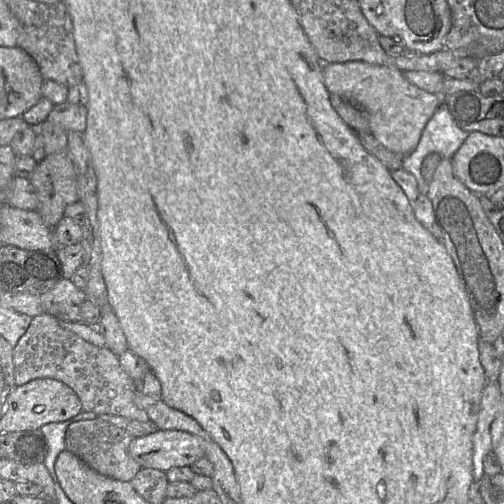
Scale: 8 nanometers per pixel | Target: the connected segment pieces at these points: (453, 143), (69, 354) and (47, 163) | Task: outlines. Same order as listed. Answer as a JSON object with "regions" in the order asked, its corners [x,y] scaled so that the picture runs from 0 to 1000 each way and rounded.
{"regions":[[[[885,206],[871,210],[845,246],[827,292],[798,312],[800,335],[825,353],[835,385],[845,387],[851,373],[835,341],[841,313],[865,304],[875,315],[897,315],[931,268],[909,252],[887,214]]],[[[83,621],[63,631],[54,657],[26,690],[26,722],[32,766],[42,766],[75,750],[103,750],[141,770],[157,788],[163,812],[171,817],[183,817],[192,825],[242,825],[278,837],[298,833],[290,817],[268,804],[270,760],[246,736],[234,708],[214,690],[181,683],[145,659],[121,649],[117,635],[99,623]]],[[[133,300],[99,306],[75,321],[56,351],[75,391],[69,419],[107,454],[133,407],[155,399],[153,341]]]]}

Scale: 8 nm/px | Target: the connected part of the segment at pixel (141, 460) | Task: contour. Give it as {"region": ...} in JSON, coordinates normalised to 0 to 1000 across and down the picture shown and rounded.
{"region":[[[312,853],[266,869],[256,897],[280,929],[306,929],[323,937],[345,927],[377,925],[407,905],[399,873],[357,853]]]}

